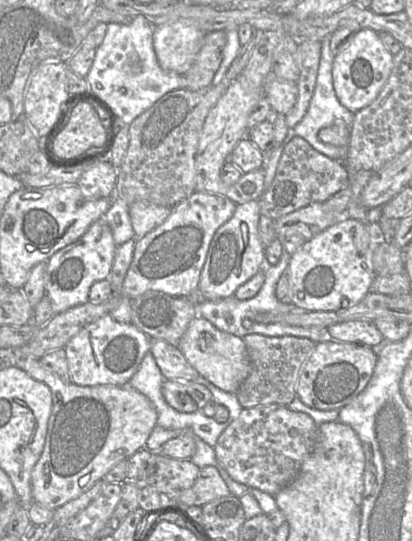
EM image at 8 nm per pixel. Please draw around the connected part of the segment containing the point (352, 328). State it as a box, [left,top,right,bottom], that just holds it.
[327,320,384,349]

